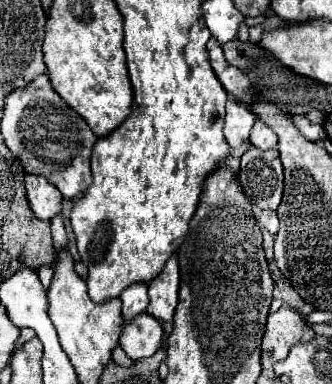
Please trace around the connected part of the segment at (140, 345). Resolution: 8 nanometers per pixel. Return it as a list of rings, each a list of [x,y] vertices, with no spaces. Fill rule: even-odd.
[[[142,312],[132,320],[124,320],[120,332],[120,346],[132,360],[152,356],[162,346],[162,324],[154,316]]]

